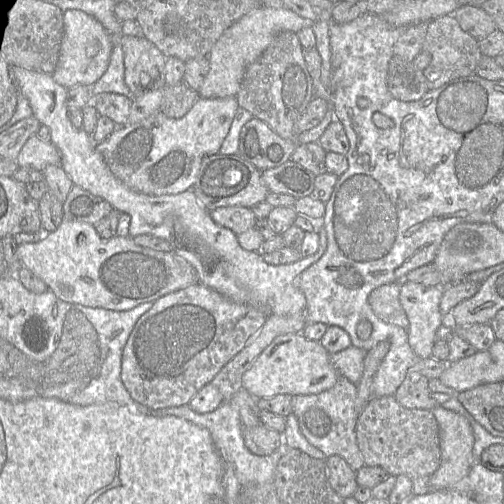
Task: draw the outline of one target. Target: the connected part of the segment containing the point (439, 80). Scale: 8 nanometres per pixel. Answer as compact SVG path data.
M445 15L428 22L422 52L431 56L430 64L423 70L429 90L434 90L460 77L476 74L476 67L483 56L478 40L465 32L454 15Z

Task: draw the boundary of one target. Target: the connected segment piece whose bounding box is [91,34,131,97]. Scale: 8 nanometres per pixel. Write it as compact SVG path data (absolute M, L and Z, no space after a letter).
M111 35L112 51L107 70L91 86L92 95L111 92L131 97L131 92L124 81L124 55L120 44L121 36Z

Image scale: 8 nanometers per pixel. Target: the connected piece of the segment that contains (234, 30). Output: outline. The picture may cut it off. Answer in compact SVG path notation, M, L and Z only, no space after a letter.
M260 6L231 25L212 47L208 60L210 70L198 91L203 98L224 98L236 96L240 90L247 67L270 45L275 36L283 31L297 33L314 22L304 19L288 8Z

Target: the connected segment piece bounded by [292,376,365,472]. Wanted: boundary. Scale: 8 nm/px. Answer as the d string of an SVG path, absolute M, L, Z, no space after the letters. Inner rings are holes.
M339 376L335 385L318 394L292 396L293 414L296 415L301 433L310 444L322 451L326 457L341 456L356 472L365 464L356 440L356 385L346 377Z

